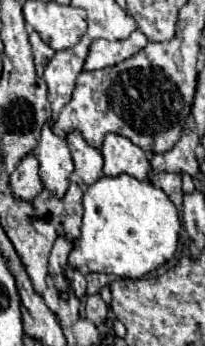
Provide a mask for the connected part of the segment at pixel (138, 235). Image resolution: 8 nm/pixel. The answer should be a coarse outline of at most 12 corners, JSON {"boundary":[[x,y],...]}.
{"boundary":[[129,175],[87,187],[73,269],[139,279],[181,231],[167,193]]}

